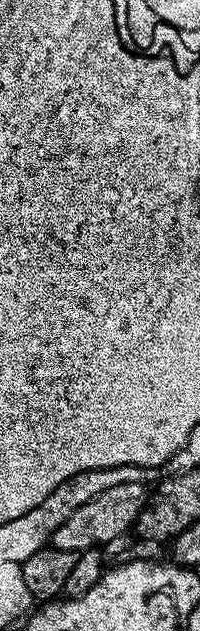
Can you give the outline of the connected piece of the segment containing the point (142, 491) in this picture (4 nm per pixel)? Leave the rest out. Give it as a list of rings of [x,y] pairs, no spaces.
[[[142,483],[116,485],[69,513],[69,517],[65,517],[65,521],[61,521],[61,525],[57,525],[57,529],[52,533],[50,546],[76,553],[94,547],[106,548],[106,543],[121,538],[130,527],[132,530],[136,526],[141,509],[147,504],[148,498],[148,488]]]

